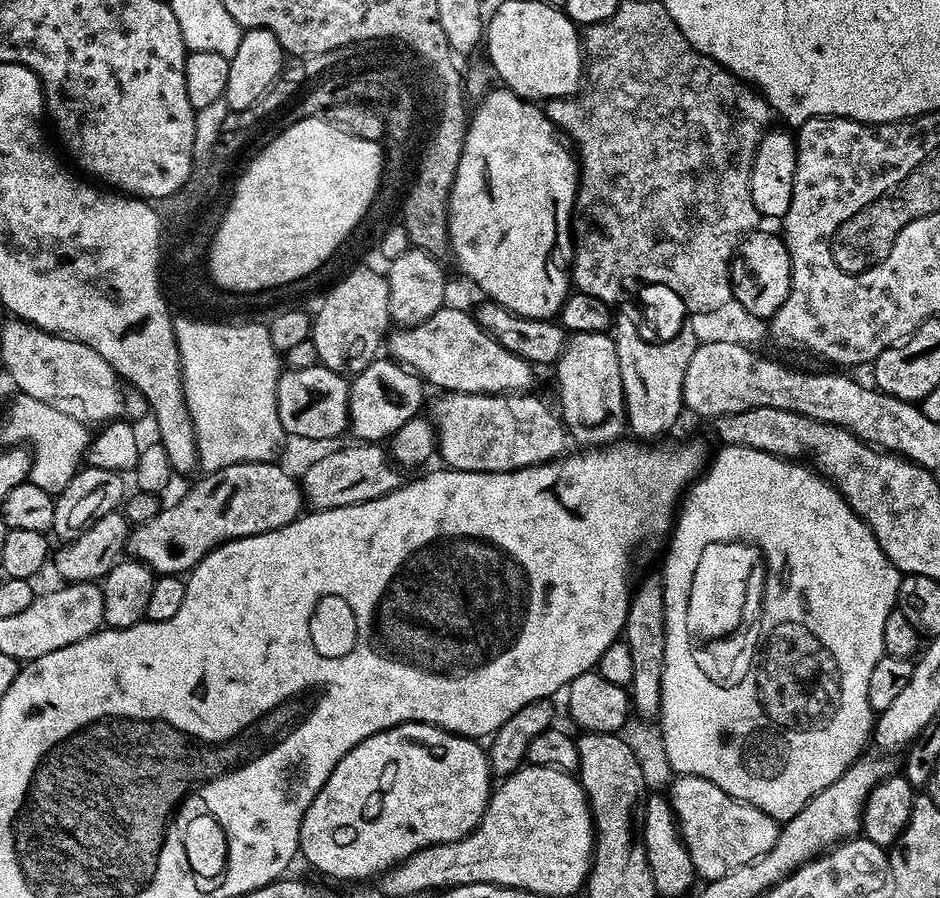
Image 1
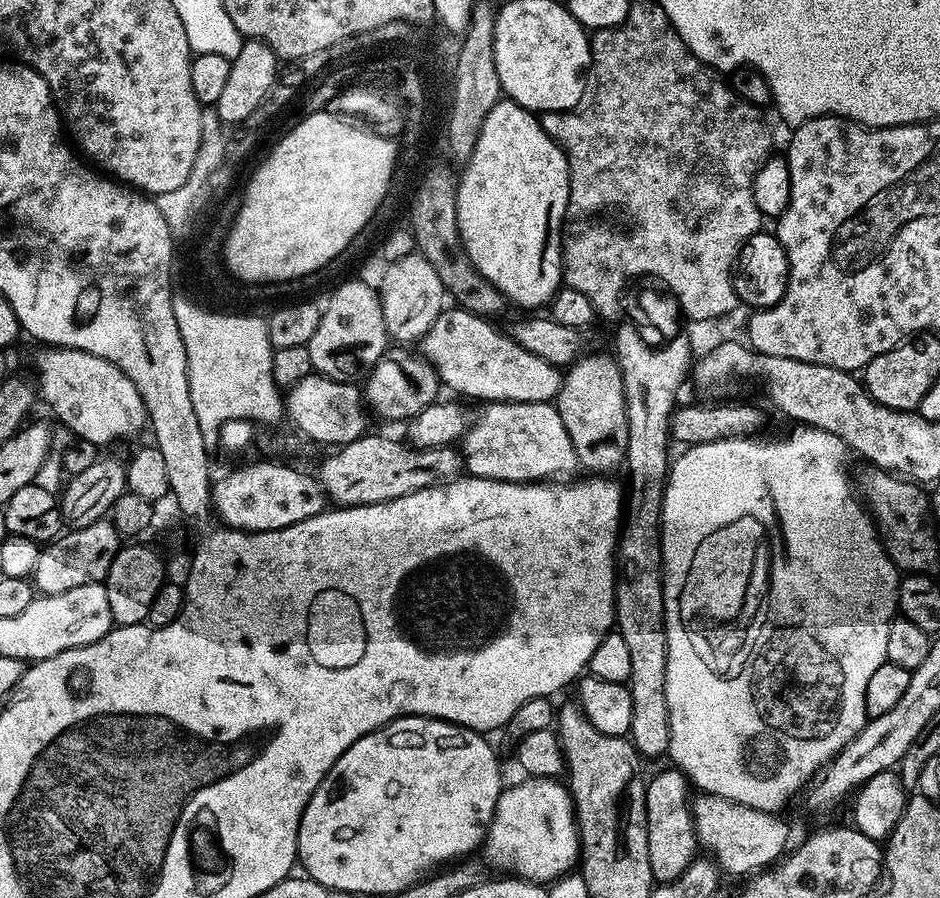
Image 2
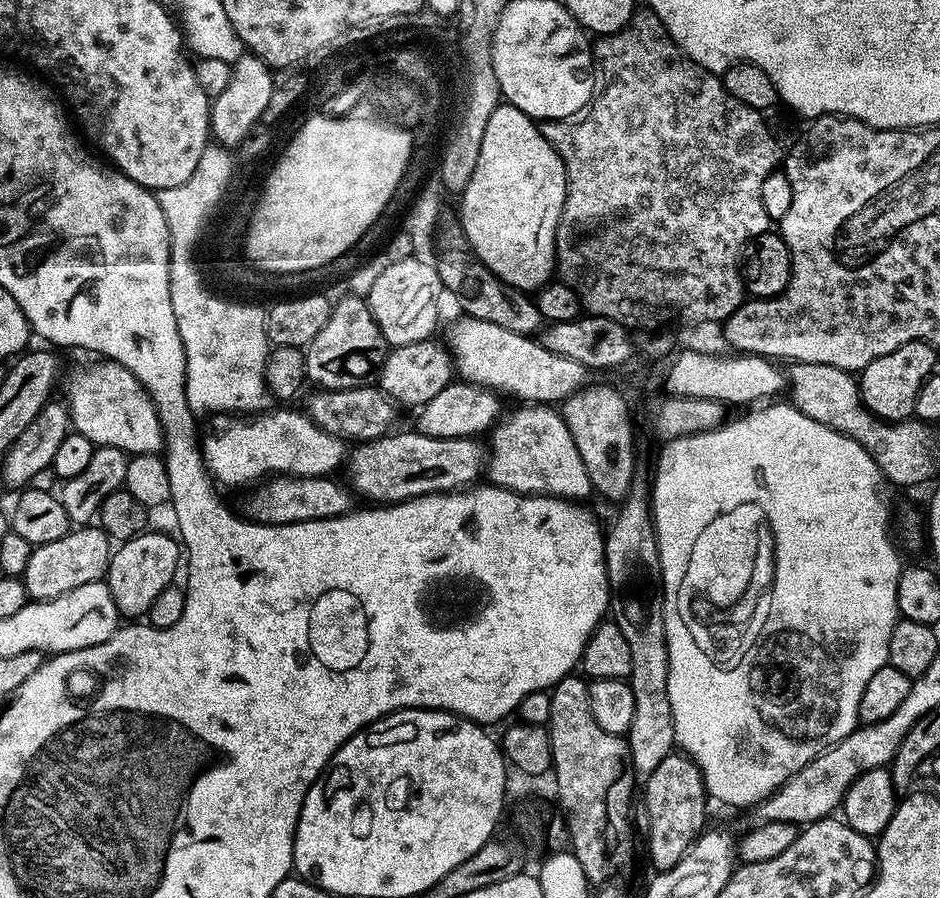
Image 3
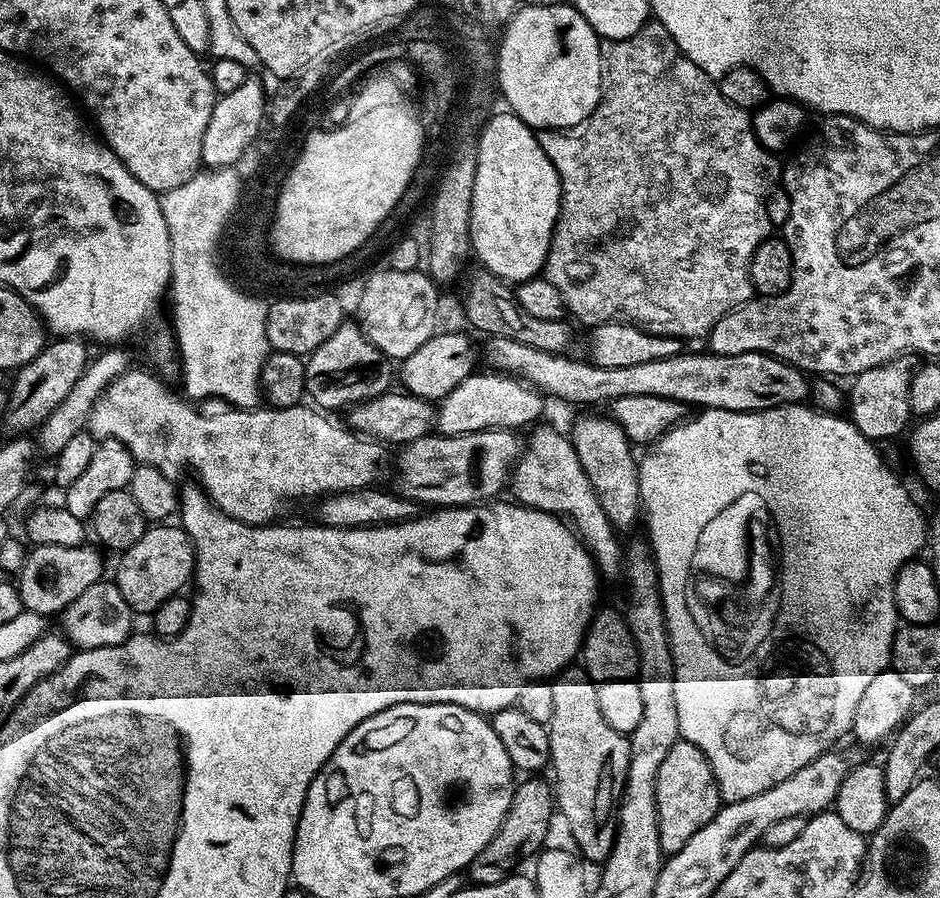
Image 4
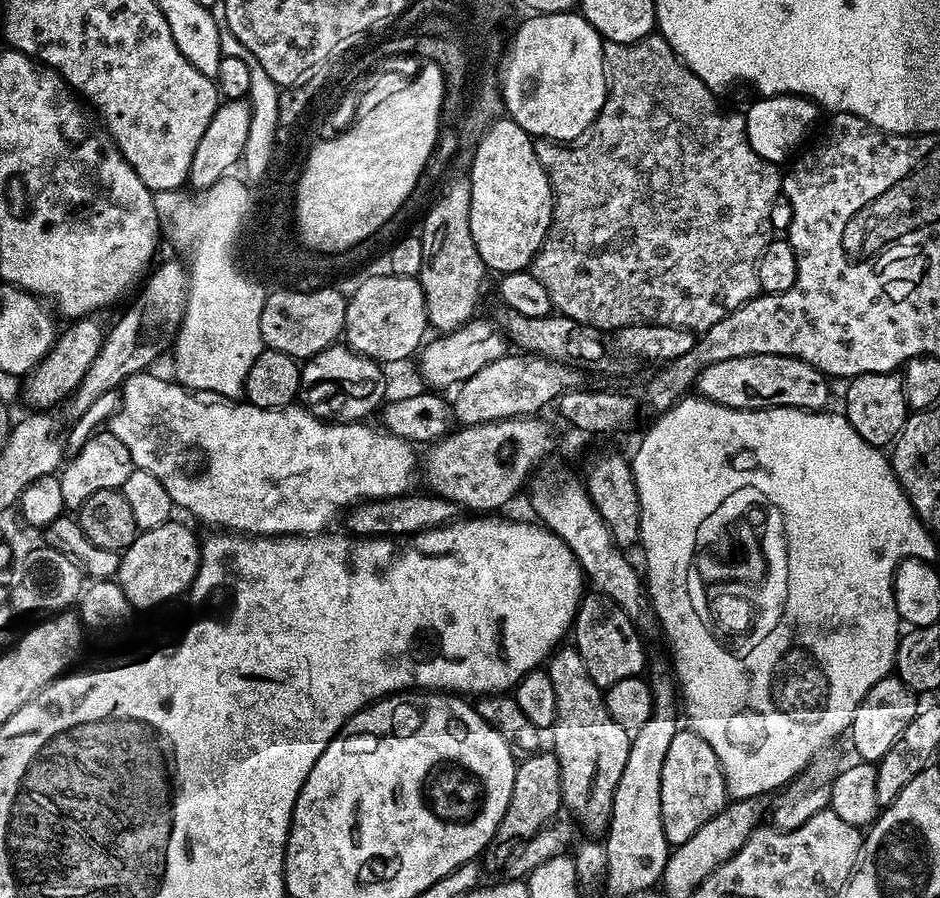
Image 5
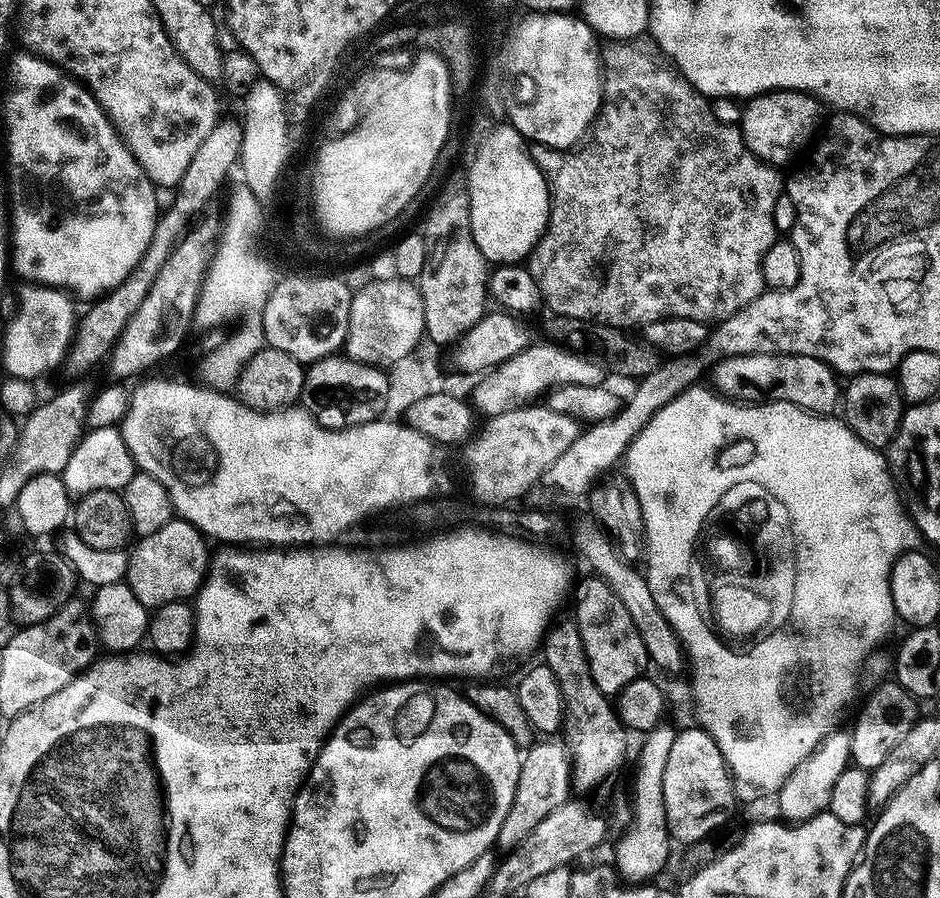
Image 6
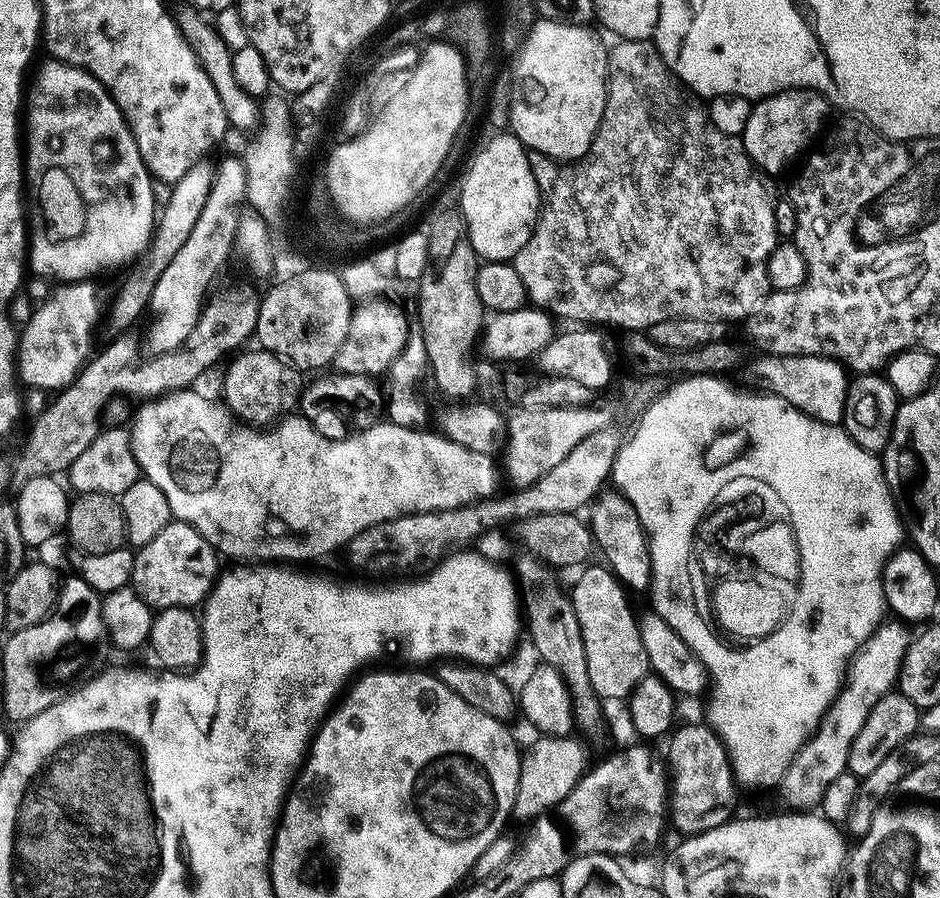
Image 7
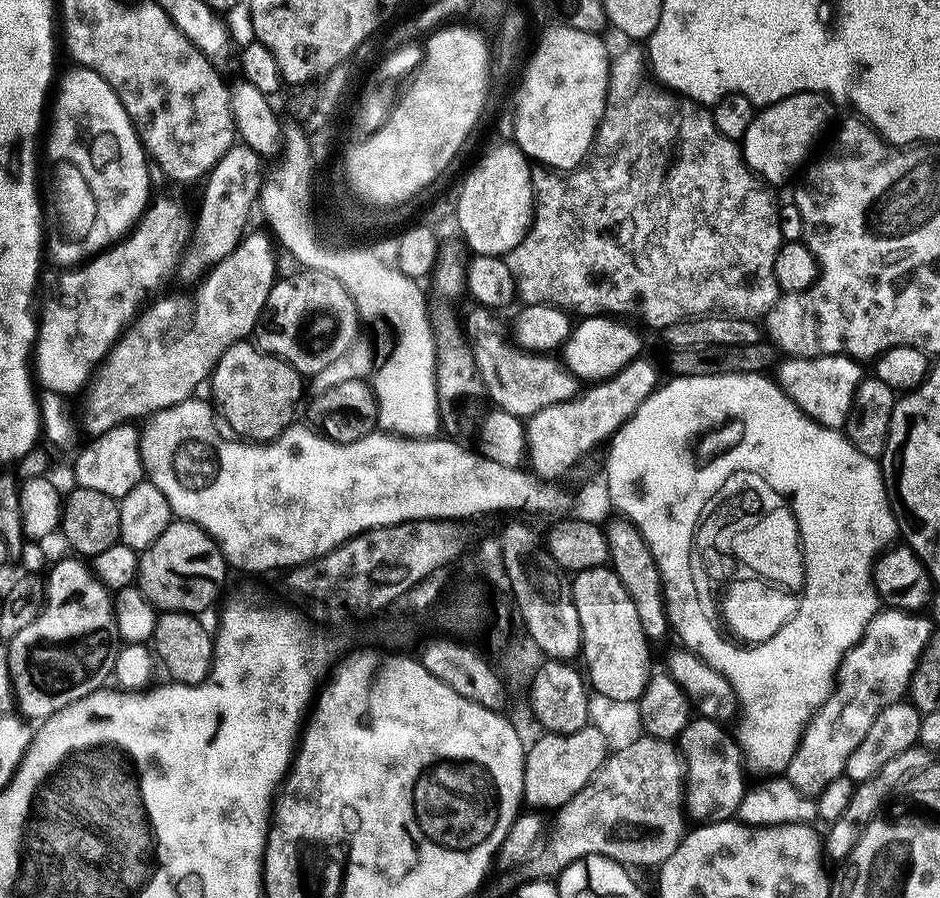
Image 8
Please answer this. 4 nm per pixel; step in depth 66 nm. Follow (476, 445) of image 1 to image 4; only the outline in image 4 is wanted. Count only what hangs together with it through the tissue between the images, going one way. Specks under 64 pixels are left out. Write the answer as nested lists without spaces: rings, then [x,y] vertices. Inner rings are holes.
[[[540,427],[531,429],[532,437],[526,440],[526,447],[512,469],[510,492],[512,488],[516,495],[513,496],[515,503],[563,518],[592,553],[599,575],[619,577],[624,563],[622,544],[620,548],[621,537],[612,527],[610,518],[606,518],[606,510],[598,506],[598,494],[582,468],[572,440],[565,433],[563,436],[556,428]]]

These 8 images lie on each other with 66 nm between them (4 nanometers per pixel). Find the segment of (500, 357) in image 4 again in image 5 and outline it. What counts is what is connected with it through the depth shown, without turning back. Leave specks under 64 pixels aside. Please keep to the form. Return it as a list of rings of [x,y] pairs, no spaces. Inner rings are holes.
[[[754,354],[706,365],[697,376],[694,388],[705,400],[727,408],[801,408],[819,412],[829,407],[828,384],[829,377],[810,366],[810,362],[793,356]]]

